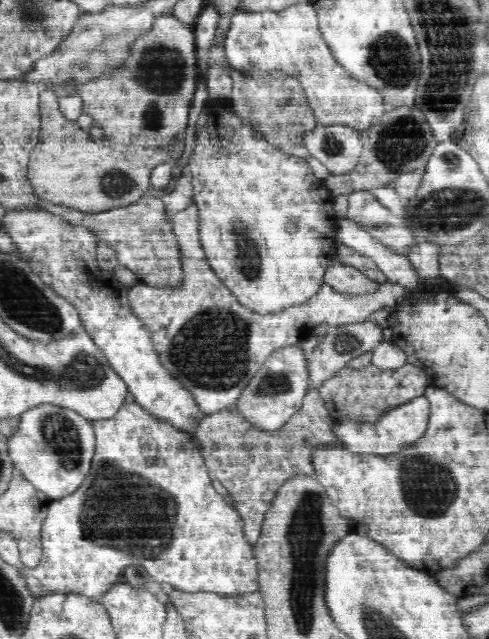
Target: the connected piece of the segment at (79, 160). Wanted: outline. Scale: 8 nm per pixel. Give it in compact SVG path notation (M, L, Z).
M42 86L39 89L39 101L41 132L29 156L27 176L34 195L50 205L88 215L134 205L144 197L146 192L149 192L152 168L158 163L172 163L171 156L184 150L184 142L176 146L172 154L166 154L158 148L128 146L124 143L115 143L108 138L92 140L89 132L82 129L77 120L66 118L62 113L59 107L59 96L52 90L52 86Z

